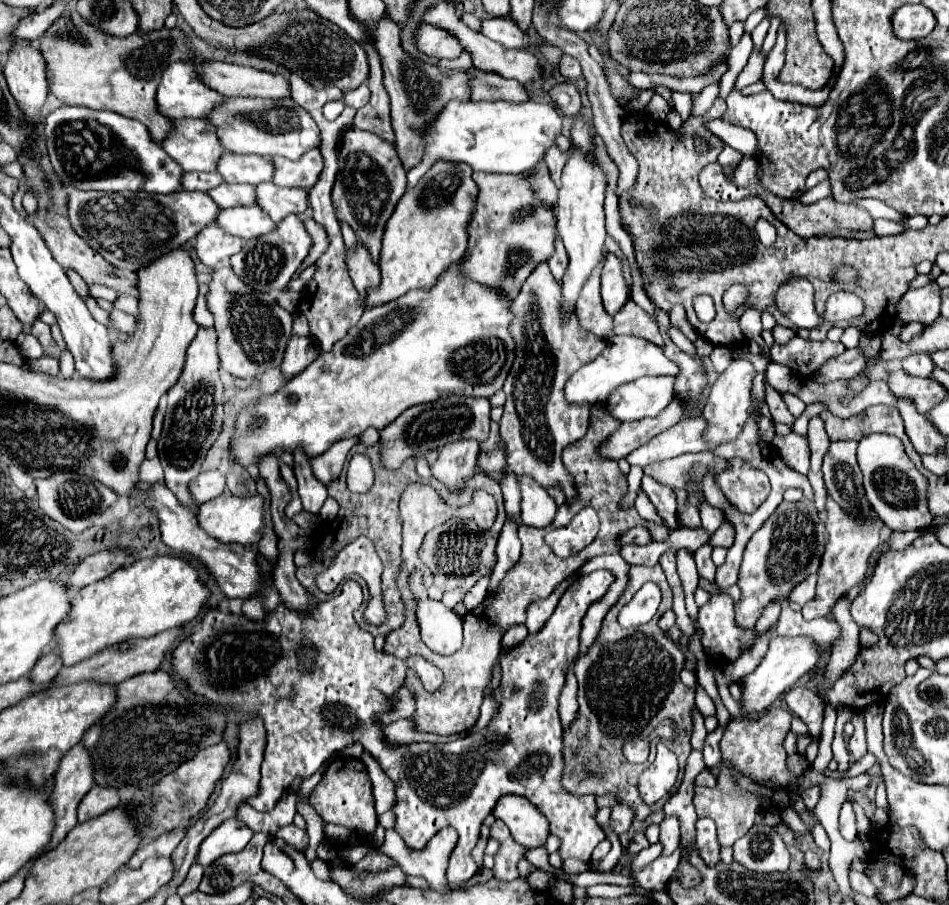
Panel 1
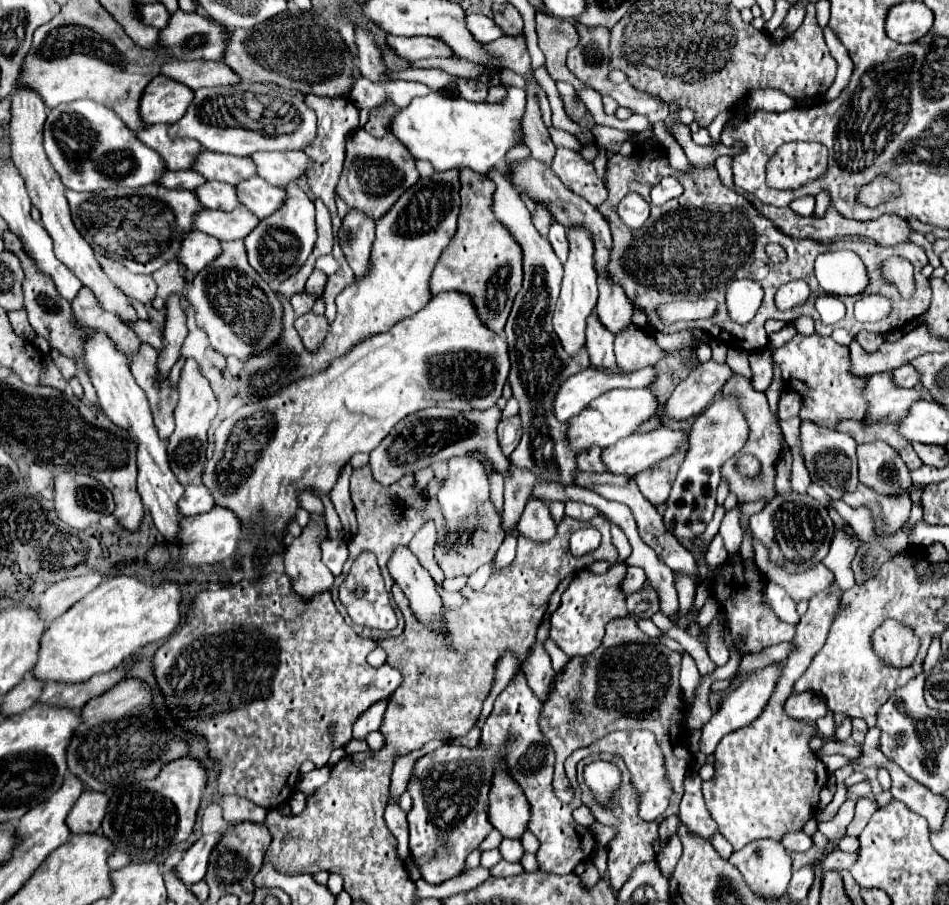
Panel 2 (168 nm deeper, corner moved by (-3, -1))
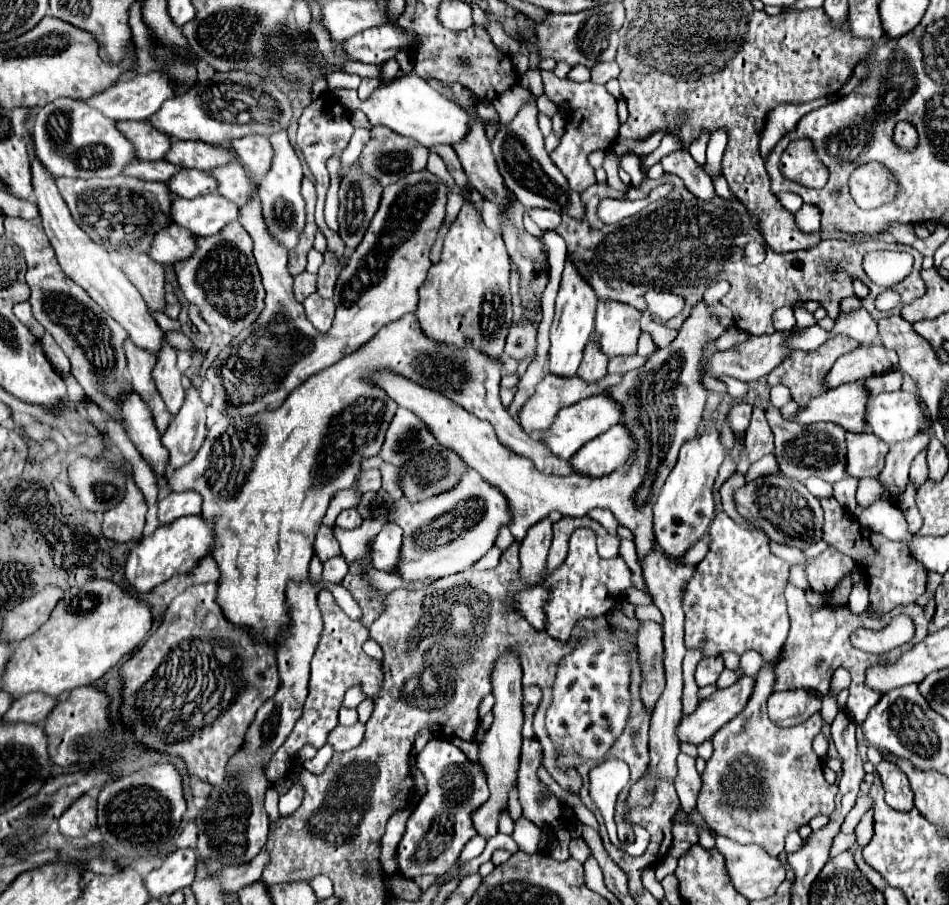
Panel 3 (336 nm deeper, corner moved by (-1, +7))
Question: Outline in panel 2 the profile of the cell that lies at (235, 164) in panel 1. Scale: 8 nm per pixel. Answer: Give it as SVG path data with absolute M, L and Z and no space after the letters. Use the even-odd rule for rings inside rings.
M200 151L192 163L192 171L200 173L208 181L224 181L230 185L238 185L238 181L256 175L250 157L222 155L214 151Z

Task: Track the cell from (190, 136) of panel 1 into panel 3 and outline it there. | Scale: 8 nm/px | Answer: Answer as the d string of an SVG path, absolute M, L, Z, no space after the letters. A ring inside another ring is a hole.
M120 121L116 125L136 147L136 157L144 161L160 161L168 153L172 141L146 121Z

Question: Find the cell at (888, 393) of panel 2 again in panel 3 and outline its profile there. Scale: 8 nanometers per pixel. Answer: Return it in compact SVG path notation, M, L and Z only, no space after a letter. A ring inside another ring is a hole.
M860 379L860 383L844 383L836 389L826 391L824 395L812 399L806 409L798 411L798 423L818 423L832 421L842 425L846 431L864 433L868 431L868 423L864 423L864 411L868 409L870 393Z

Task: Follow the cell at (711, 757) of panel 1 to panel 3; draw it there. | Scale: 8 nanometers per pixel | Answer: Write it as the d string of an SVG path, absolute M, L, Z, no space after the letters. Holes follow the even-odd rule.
M740 677L734 685L716 689L708 699L700 701L700 707L692 715L682 719L678 727L678 739L694 745L710 739L722 725L726 725L746 707L752 687L752 677Z

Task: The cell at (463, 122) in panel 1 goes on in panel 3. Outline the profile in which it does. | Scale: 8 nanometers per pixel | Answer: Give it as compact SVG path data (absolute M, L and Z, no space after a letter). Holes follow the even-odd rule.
M408 73L406 77L394 81L392 85L376 89L366 101L361 101L354 89L336 89L333 94L349 111L362 109L368 115L372 125L384 125L384 127L396 131L398 135L416 139L420 145L424 145L428 149L432 149L434 145L460 143L460 139L464 139L464 135L468 135L474 121L480 121L484 125L490 123L494 127L498 127L498 123L500 123L498 113L492 107L492 103L480 101L476 105L476 113L468 113L466 109L452 103L448 97L434 91L428 85L428 81L418 79L416 73Z

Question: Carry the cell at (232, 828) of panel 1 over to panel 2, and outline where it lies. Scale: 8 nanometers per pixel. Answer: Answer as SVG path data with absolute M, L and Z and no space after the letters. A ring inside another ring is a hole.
M222 833L202 835L202 837L184 853L182 861L174 867L174 873L178 875L178 879L180 879L186 887L202 881L202 877L206 875L208 857L210 857L210 851L214 849L214 843L218 841L218 835L222 835Z

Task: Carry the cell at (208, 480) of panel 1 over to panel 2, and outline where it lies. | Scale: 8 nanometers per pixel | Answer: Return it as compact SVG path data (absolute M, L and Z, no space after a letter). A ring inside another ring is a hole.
M188 485L182 499L178 501L178 511L182 517L190 517L190 515L200 515L206 513L214 507L214 499L210 495L210 491L206 491L206 487L200 485Z

